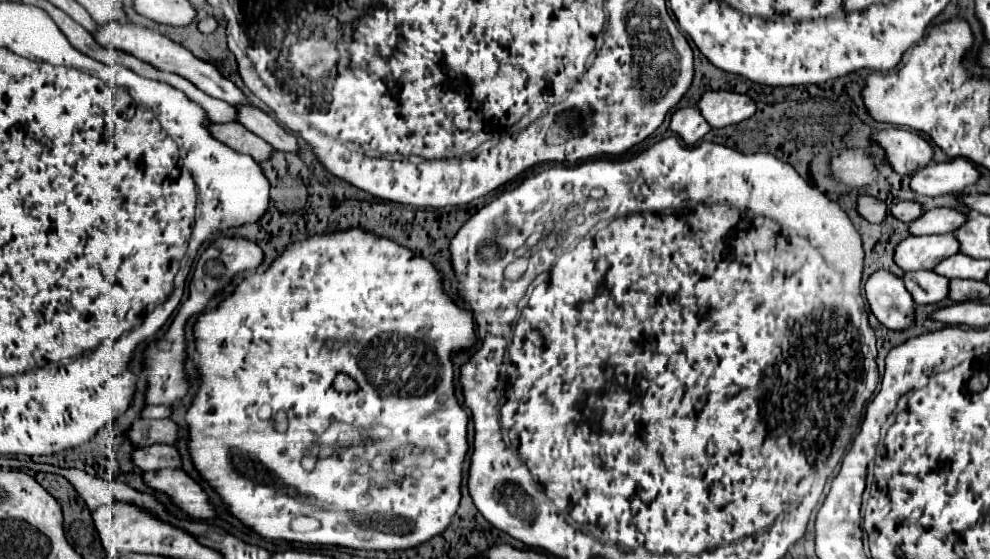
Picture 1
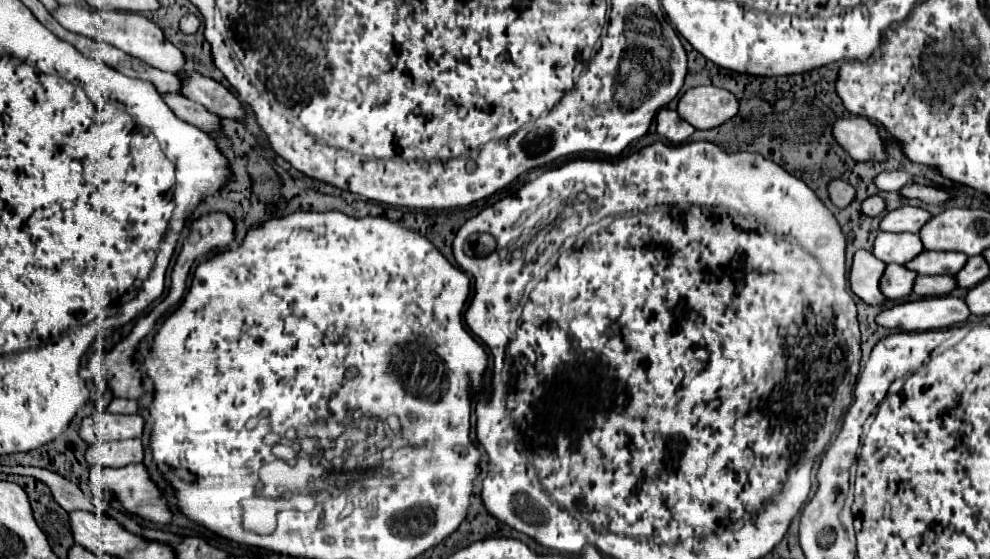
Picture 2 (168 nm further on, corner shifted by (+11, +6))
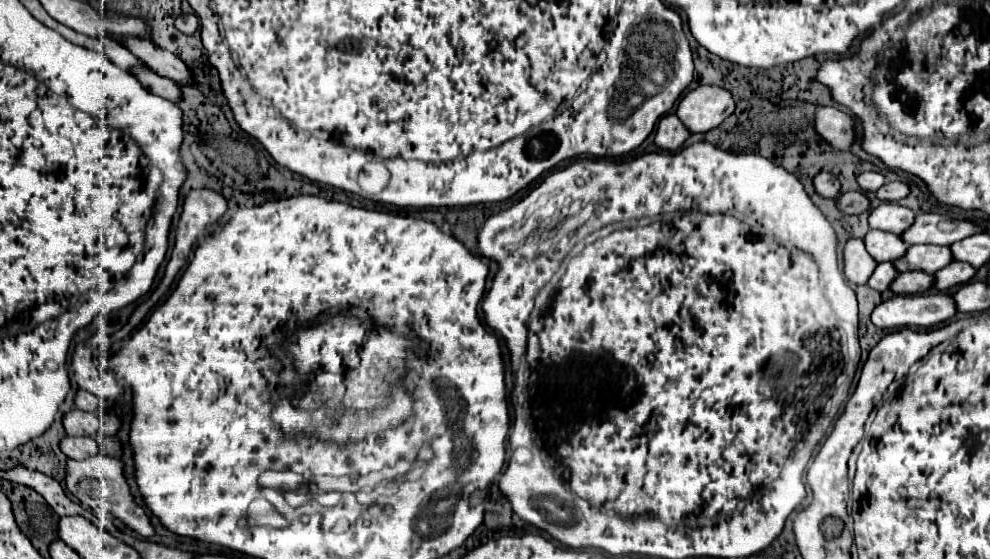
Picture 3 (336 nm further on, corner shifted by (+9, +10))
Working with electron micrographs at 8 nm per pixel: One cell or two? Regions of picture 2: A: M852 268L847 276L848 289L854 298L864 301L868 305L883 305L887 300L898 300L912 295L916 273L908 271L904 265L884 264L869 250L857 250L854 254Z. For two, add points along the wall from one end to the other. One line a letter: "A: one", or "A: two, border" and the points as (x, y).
A: two, border (886, 265), (879, 278), (878, 286), (879, 290), (887, 298)

